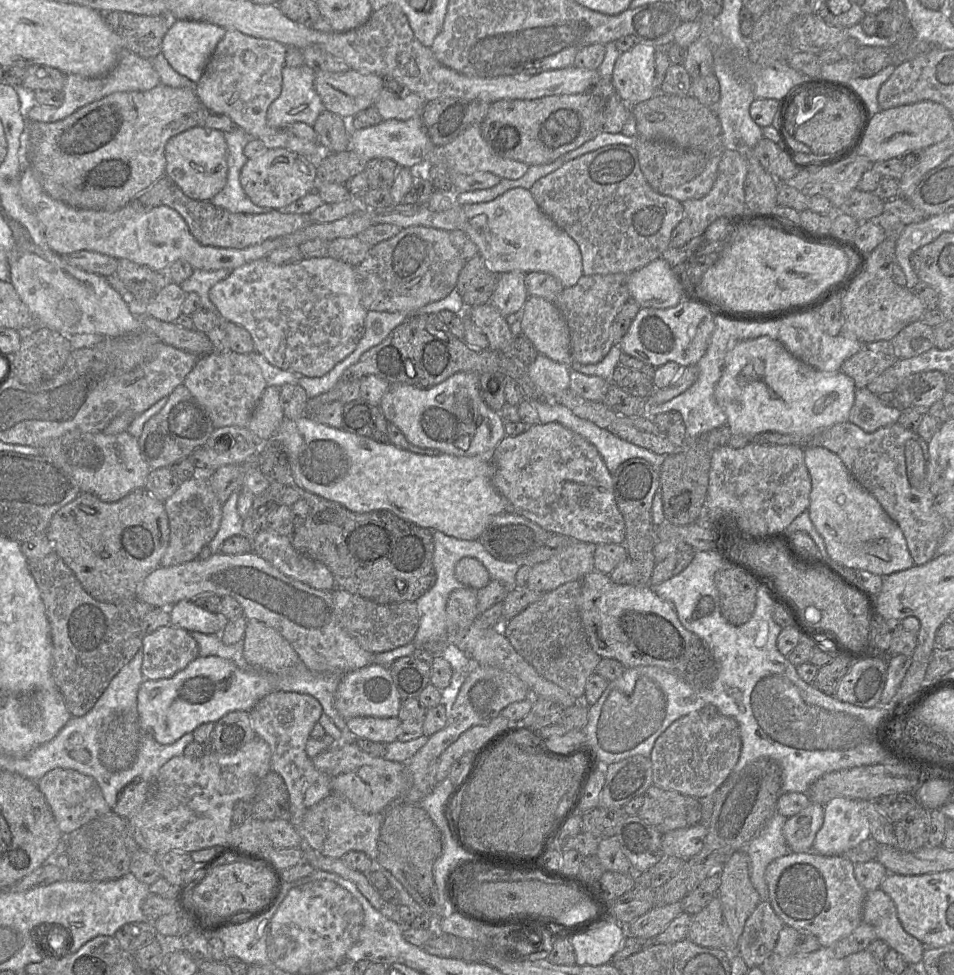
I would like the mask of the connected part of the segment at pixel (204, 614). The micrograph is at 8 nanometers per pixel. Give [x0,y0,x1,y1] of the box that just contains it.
[169,600,224,634]

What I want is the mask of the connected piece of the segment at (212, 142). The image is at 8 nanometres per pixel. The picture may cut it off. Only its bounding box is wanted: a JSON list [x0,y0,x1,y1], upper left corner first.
[165,126,228,201]

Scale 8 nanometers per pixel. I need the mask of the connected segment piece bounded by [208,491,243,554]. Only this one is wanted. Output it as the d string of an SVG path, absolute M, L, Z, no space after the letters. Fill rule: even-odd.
M234 491L222 505L222 518L217 533L208 544L211 554L220 552L220 547L229 537L243 534L243 519L237 512L239 491Z

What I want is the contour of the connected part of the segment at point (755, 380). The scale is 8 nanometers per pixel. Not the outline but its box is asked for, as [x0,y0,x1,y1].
[714,336,855,448]

